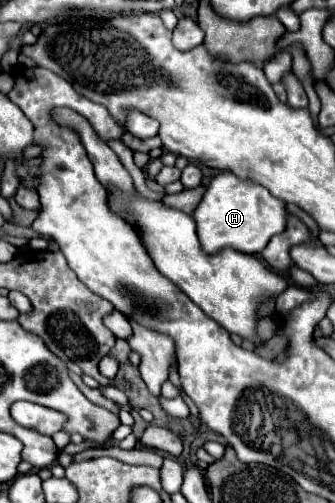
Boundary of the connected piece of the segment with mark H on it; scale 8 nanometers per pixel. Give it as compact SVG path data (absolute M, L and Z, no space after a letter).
M230 171L214 175L198 209L194 211L198 237L206 253L218 253L224 247L232 247L242 253L260 253L274 235L286 229L288 215L290 213L282 199L274 197L266 187L250 179L240 179Z

